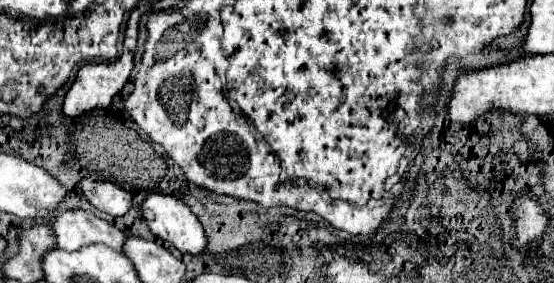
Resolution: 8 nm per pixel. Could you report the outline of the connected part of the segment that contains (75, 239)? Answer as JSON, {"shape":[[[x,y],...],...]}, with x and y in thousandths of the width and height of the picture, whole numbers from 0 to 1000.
{"shape":[[[123,739],[87,795],[101,837],[101,866],[116,887],[137,887],[162,859],[188,859],[206,887],[220,887],[224,823],[162,746]]]}

